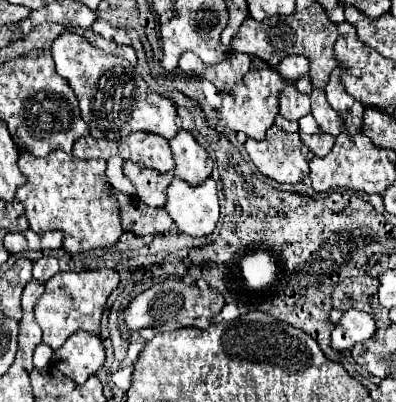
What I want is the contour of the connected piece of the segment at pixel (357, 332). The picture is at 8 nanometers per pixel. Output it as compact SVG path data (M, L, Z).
M345 310L341 320L335 324L331 332L331 348L343 352L351 350L353 344L371 338L375 332L375 322L367 312L361 310Z

